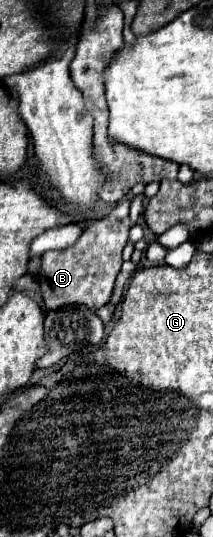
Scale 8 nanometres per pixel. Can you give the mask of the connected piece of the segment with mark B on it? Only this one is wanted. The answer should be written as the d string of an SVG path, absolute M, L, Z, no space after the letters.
M124 200L108 216L98 218L82 232L76 244L64 250L48 250L42 254L36 278L46 310L54 310L64 304L84 304L92 310L98 310L110 300L114 280L122 266L122 248L128 242L128 206L130 202Z

